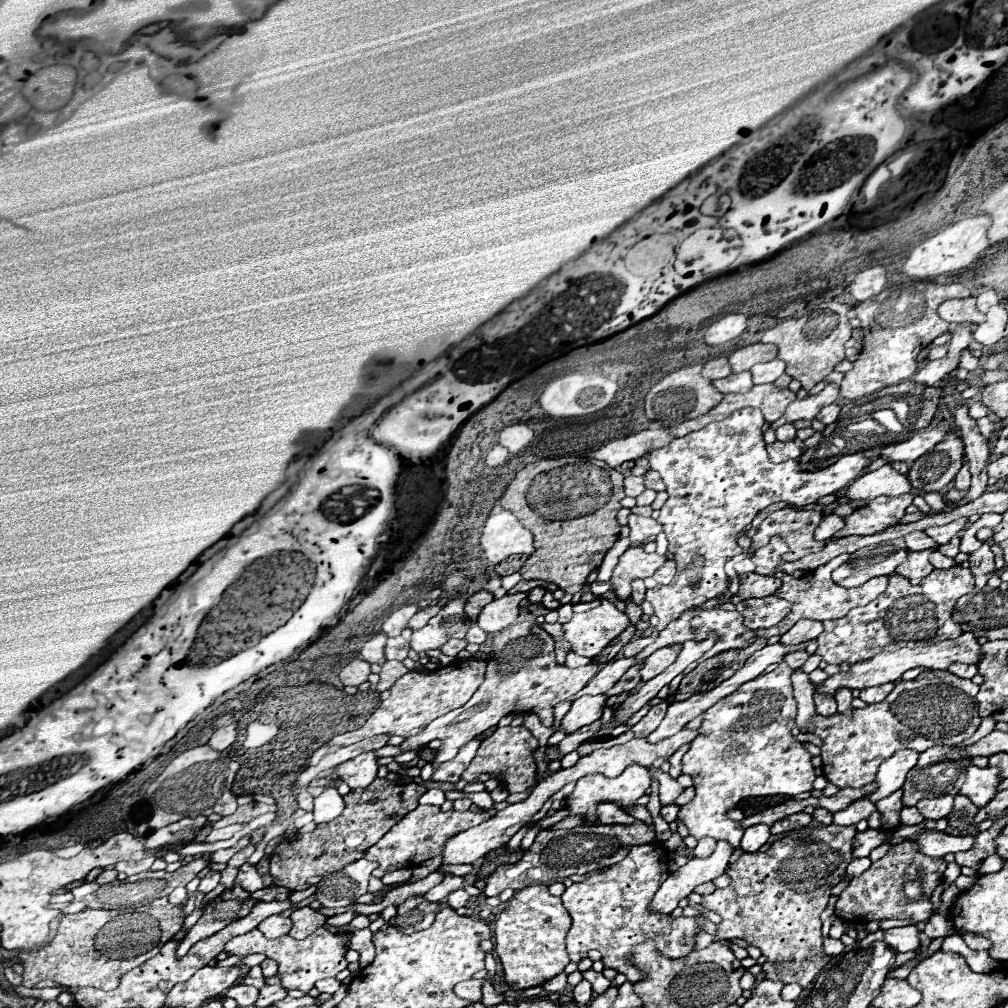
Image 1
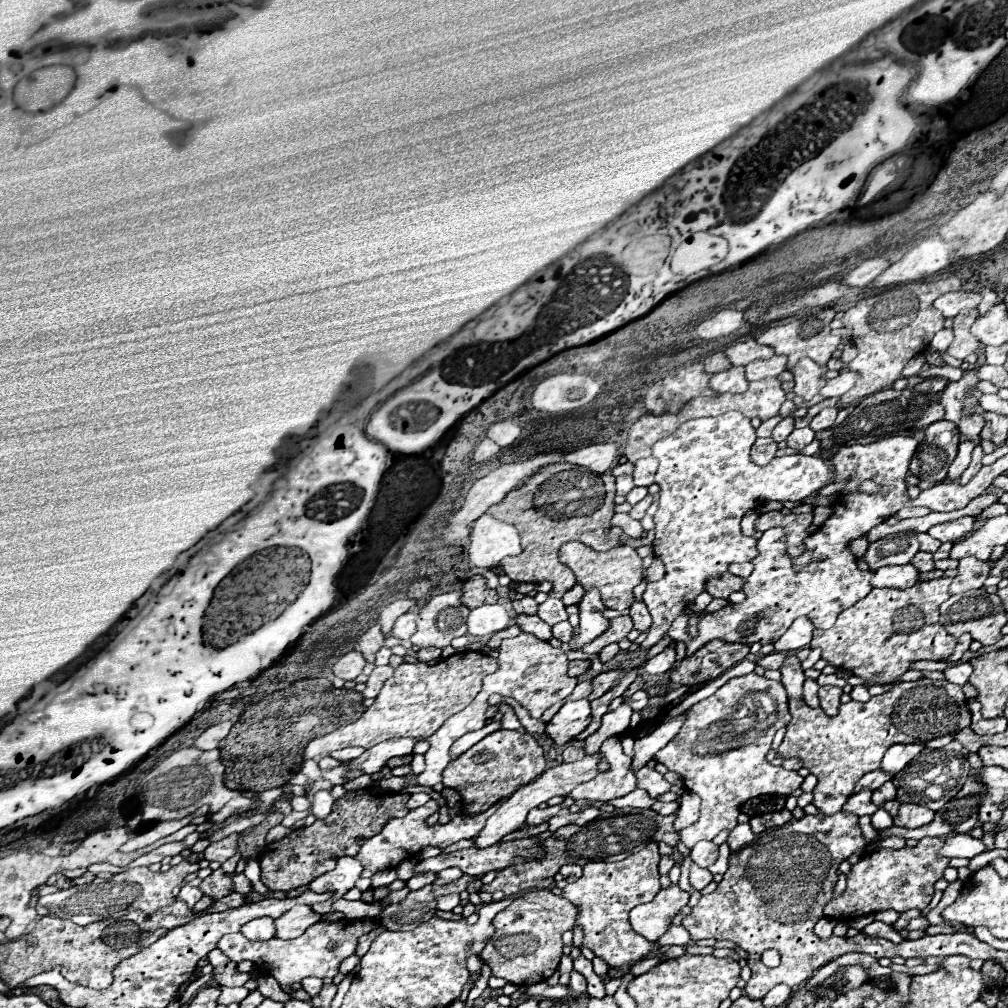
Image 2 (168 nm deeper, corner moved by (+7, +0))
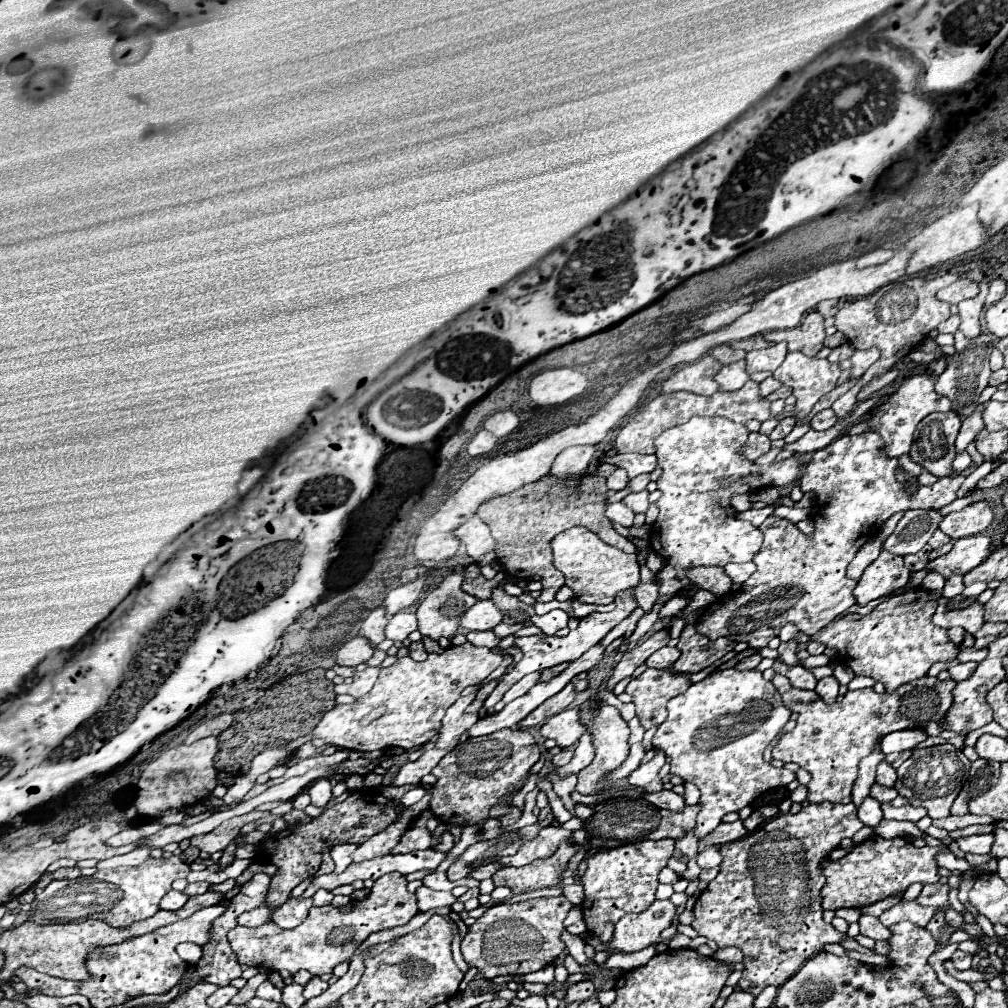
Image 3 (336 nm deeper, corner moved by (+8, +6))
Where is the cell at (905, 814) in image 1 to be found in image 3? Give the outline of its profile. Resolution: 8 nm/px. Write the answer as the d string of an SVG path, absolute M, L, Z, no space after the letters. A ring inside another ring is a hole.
M875 784L873 788L871 788L871 798L875 798L875 800L879 800L881 804L885 804L885 802L891 802L893 798L897 798L897 790L895 788L885 788L885 786L879 786L879 784Z

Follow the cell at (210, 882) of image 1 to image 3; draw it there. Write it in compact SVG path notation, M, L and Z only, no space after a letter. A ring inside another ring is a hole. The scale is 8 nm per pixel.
M171 890L171 892L163 898L161 908L163 908L163 910L179 910L179 908L183 908L183 904L185 904L187 900L189 900L187 894L177 892L177 890Z

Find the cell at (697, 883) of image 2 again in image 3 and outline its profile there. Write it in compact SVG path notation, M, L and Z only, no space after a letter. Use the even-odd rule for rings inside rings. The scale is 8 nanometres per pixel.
M687 834L685 838L681 838L681 840L675 842L675 850L677 850L681 856L685 856L687 860L691 860L691 858L695 858L697 852L699 852L699 840L697 840L693 834Z

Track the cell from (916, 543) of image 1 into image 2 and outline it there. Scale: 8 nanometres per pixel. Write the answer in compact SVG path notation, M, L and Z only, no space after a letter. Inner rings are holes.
M918 534L918 540L920 540L920 550L926 550L926 552L936 552L940 548L940 540L932 538L930 534Z

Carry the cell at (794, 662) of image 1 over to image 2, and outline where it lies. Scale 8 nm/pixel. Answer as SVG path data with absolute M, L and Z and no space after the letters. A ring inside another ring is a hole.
M774 652L774 654L768 654L768 656L764 656L764 658L758 658L756 664L762 666L762 668L766 668L766 670L774 670L774 668L778 670L778 668L782 666L784 658L786 658L786 654L782 654L782 652Z

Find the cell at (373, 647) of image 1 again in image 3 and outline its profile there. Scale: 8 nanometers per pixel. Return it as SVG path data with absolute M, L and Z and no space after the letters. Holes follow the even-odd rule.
M379 606L365 618L361 636L365 636L369 640L369 644L375 648L377 644L381 644L385 640L385 634L383 634L385 626L387 626L387 616L385 616L385 610Z

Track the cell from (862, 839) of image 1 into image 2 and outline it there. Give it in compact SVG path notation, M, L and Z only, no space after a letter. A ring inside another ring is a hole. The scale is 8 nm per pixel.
M968 776L966 784L962 786L962 790L942 808L934 814L934 820L918 830L906 830L906 828L898 828L892 826L888 830L880 830L880 838L888 838L888 836L902 836L902 838L914 838L914 840L922 840L926 836L948 836L948 834L964 834L970 832L974 826L978 826L978 808L982 804L986 796L986 788L984 784L980 784L980 780L972 780L972 776Z

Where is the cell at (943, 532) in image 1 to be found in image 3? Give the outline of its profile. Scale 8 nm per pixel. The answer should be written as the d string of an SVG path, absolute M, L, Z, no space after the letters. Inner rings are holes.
M977 502L963 508L961 512L945 516L943 522L939 524L939 530L945 532L951 540L959 540L987 530L991 522L993 522L993 512L987 506L987 502Z

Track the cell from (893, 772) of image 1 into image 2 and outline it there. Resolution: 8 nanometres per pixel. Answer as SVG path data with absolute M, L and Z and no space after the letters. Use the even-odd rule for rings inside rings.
M894 744L888 748L882 760L882 770L890 774L898 774L914 756L918 756L922 750L920 744Z

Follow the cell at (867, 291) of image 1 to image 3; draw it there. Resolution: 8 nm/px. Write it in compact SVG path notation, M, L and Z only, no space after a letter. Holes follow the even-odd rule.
M875 248L875 250L859 256L859 258L857 258L857 266L859 266L859 268L867 268L867 266L873 266L873 264L883 264L883 262L887 262L891 256L893 256L893 250Z

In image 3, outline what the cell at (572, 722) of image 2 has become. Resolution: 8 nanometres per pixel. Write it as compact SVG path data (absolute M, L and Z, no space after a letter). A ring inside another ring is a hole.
M573 706L573 708L567 708L567 710L551 716L541 726L541 736L553 738L557 742L557 746L561 746L561 748L569 748L579 740L579 736L585 730L587 728L579 722L579 708Z

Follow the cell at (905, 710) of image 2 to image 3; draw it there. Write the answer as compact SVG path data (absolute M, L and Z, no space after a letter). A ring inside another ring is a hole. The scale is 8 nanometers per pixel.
M781 674L773 676L773 684L779 690L783 702L799 714L797 726L773 746L773 758L783 762L797 762L801 768L811 772L811 782L807 784L809 802L847 804L851 802L851 786L857 778L859 762L875 750L875 744L885 734L907 728L927 730L933 726L937 726L941 732L941 722L953 704L951 692L957 682L951 678L939 680L923 676L885 694L877 694L873 688L847 692L841 702L833 704L825 704L815 692L791 686L791 682Z

